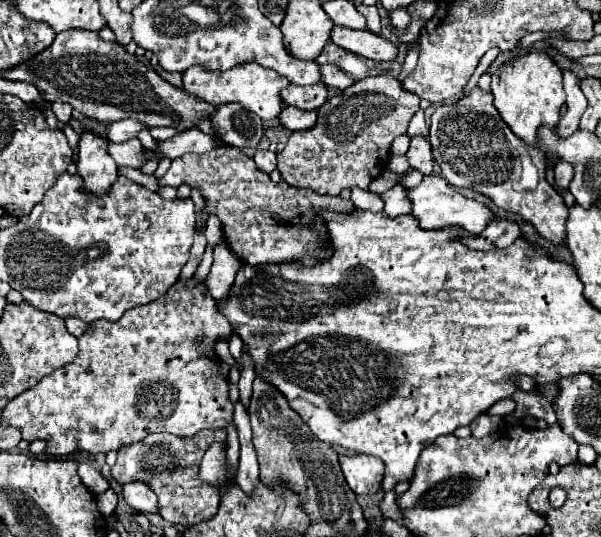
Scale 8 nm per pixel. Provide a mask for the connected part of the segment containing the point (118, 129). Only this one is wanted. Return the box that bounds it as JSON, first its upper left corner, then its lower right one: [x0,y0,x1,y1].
[107,120,147,142]

